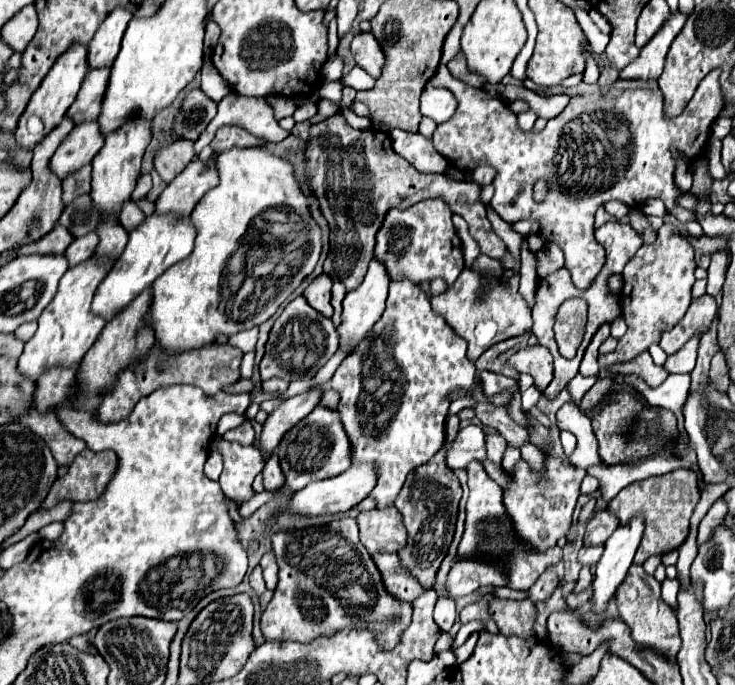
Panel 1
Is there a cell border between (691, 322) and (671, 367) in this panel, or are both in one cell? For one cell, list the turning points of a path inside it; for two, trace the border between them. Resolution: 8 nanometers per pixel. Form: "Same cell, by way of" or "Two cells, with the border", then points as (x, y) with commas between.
Two cells, with the border (667, 356), (681, 350), (695, 334), (701, 336)

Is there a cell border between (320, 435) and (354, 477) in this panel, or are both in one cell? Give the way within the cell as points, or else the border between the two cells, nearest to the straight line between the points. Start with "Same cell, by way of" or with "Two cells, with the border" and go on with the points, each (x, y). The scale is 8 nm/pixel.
Two cells, with the border (296, 491), (301, 491), (314, 481), (331, 479), (336, 477), (336, 475), (341, 475), (353, 464)

